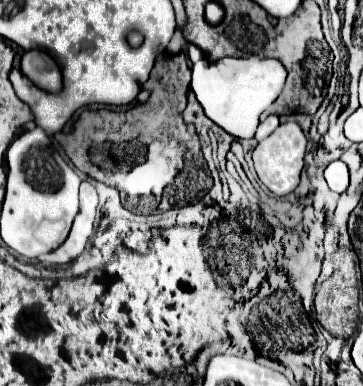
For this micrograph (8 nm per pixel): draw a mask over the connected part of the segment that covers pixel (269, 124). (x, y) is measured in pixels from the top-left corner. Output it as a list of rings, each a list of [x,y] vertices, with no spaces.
[[[273,114],[273,116],[267,116],[267,118],[259,124],[255,138],[257,138],[257,140],[263,140],[263,138],[269,136],[277,126],[279,126],[279,116],[275,116],[275,114]]]

